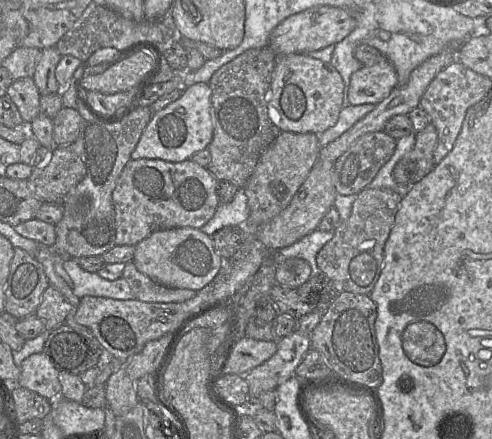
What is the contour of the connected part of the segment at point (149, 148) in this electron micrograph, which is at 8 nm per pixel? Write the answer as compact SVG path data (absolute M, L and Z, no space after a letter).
M208 83L193 84L187 87L176 101L153 113L131 153L131 159L183 162L190 159L198 151L206 149L213 136L211 93Z

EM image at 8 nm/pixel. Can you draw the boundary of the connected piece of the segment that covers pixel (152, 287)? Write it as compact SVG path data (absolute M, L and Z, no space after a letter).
M132 261L125 263L122 278L129 284L136 300L145 303L179 303L197 294L191 289L168 288L155 283L139 272Z

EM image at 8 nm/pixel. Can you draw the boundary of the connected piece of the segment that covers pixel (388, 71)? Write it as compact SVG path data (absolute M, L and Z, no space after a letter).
M389 61L363 66L350 77L348 102L350 105L377 104L398 86L398 76Z

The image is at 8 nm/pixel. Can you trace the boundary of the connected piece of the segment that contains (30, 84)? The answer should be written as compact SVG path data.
M32 77L14 80L6 95L18 108L24 123L31 123L40 114L40 94Z

